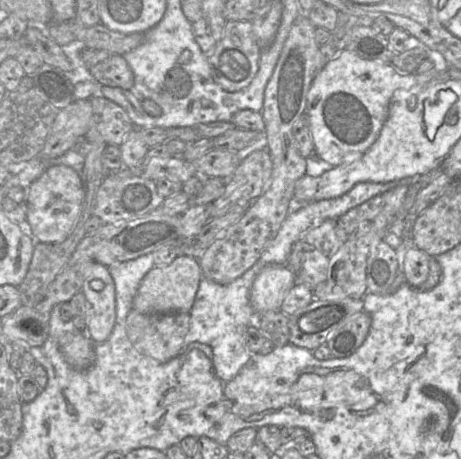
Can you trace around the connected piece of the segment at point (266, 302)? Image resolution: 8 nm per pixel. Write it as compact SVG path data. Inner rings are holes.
M287 265L265 266L256 276L250 292L250 303L256 315L280 310L294 284L295 276Z

